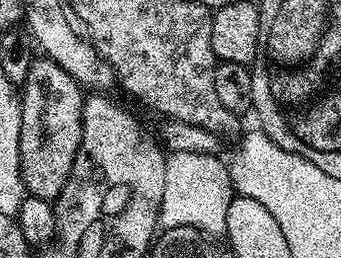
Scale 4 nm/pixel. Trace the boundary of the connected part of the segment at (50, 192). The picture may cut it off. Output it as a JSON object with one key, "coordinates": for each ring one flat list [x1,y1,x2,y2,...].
{"coordinates":[[47,57,33,58,29,65,29,73,22,84,20,95,20,172,24,182,24,190,28,195,39,199,54,201,62,193,66,181,72,175,74,157,80,148,82,133,82,113,86,95,79,83,76,83,70,73,66,73,56,62]]}

